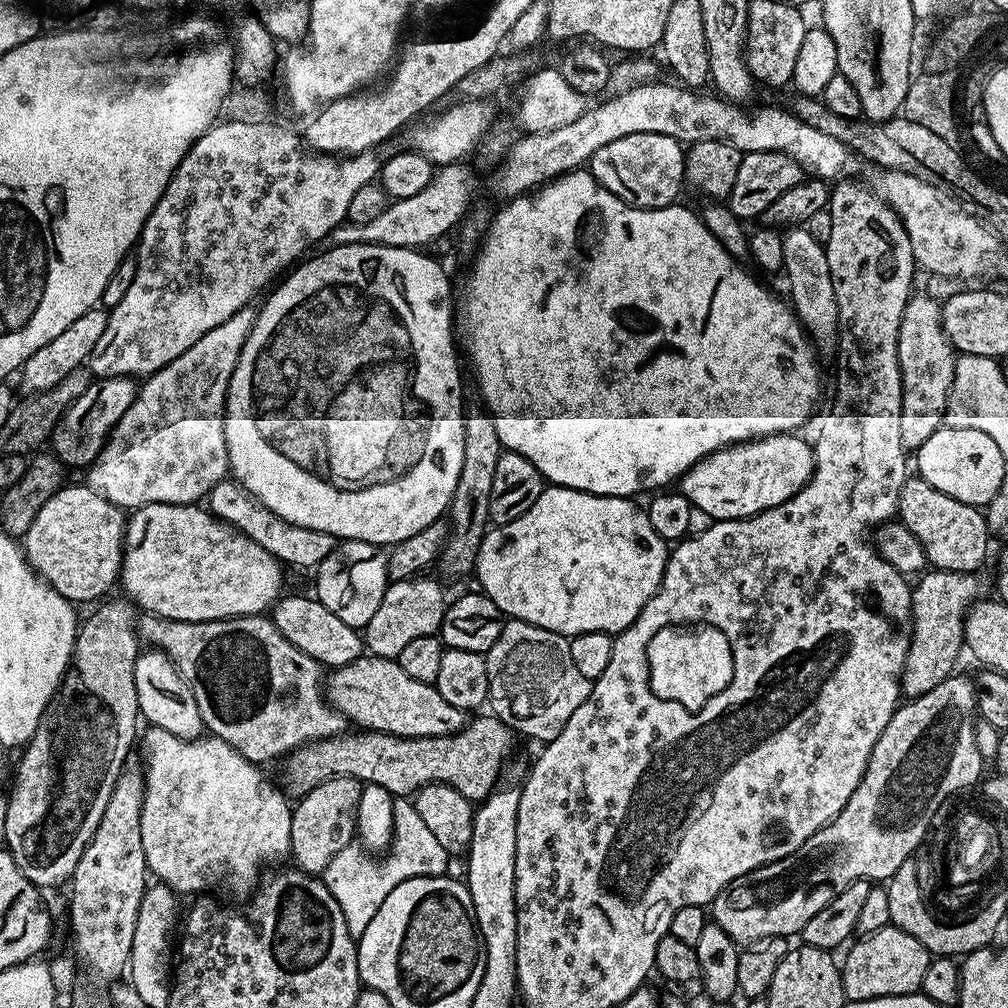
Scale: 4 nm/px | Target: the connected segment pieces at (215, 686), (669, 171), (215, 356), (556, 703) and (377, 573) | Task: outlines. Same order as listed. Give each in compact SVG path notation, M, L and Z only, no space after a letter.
M144 614L138 620L138 635L145 645L165 652L171 658L172 664L180 671L180 677L191 684L194 702L198 706L198 714L203 727L222 742L234 746L234 750L238 750L238 754L242 754L242 758L246 758L251 764L264 766L267 760L272 760L275 756L283 758L293 749L300 748L304 744L312 744L316 740L338 736L345 731L346 721L344 716L328 703L324 695L322 676L320 680L322 665L314 658L310 658L310 654L302 654L302 650L298 650L298 646L286 642L286 638L282 638L278 626L274 626L274 622L267 615L235 616L229 620L207 620L206 622L182 622L181 620L167 620L161 616Z
M626 134L626 138L618 138L602 146L602 150L594 153L590 161L590 171L603 188L617 196L622 202L632 204L635 208L667 208L677 203L680 187L685 187L684 157L686 148L683 143L666 134Z
M249 306L230 314L222 326L214 326L190 350L186 350L174 362L162 366L139 385L130 410L118 418L114 430L102 446L98 458L86 469L86 483L102 498L125 510L135 510L151 504L196 504L203 501L219 480L229 475L224 407L228 401L230 378L236 369L242 346L252 332L257 309Z
M509 619L498 642L484 656L488 675L488 698L491 715L501 720L513 733L532 740L556 740L574 710L588 700L593 681L587 680L570 658L569 637L542 630L530 622Z
M346 540L337 543L336 549L315 568L314 576L315 599L320 600L326 610L338 614L346 626L363 630L370 618L374 618L374 610L378 610L388 589L388 557L375 544L367 544L365 540Z

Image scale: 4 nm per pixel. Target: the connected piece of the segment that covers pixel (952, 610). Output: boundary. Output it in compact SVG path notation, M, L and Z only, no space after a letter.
M928 570L915 581L912 588L910 609L912 618L910 621L910 639L906 662L900 675L900 690L908 700L918 698L928 691L934 690L938 682L942 682L947 676L953 675L956 659L960 656L960 648L965 647L964 642L964 618L968 615L968 609L985 595L983 575L975 572L942 572Z

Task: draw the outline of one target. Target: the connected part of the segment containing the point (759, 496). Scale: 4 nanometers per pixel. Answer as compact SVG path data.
M779 432L776 436L764 436L760 440L745 440L742 444L729 444L727 448L719 448L717 452L712 452L706 458L702 458L692 469L685 472L678 481L678 490L683 494L694 508L698 510L706 510L706 514L710 514L713 522L723 522L725 520L741 520L747 516L757 516L766 510L770 510L774 506L782 506L782 502L786 502L790 498L794 498L794 494L798 494L798 490L802 490L808 485L808 479L812 476L812 472L816 469L816 454L811 443L808 444L800 437L800 434L789 434L787 432Z

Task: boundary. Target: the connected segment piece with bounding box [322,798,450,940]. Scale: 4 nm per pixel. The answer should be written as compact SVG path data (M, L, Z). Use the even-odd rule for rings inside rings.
M398 798L392 805L393 842L385 853L386 858L375 864L361 845L349 844L331 859L322 874L327 889L341 906L347 929L357 940L365 932L391 890L402 882L418 876L445 875L450 863L448 852L439 845L434 834L418 815L418 810L409 799Z

